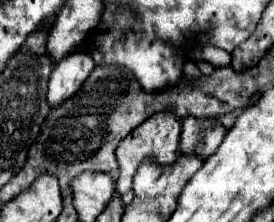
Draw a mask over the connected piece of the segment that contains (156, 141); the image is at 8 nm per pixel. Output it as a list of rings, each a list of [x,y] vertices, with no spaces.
[[[161,111],[143,121],[125,141],[121,141],[121,147],[117,147],[117,161],[119,161],[119,179],[115,183],[115,189],[119,193],[127,193],[131,189],[133,175],[139,167],[139,163],[147,157],[151,157],[157,163],[173,163],[177,159],[177,149],[179,149],[179,137],[181,135],[181,117],[177,117],[171,111]]]

